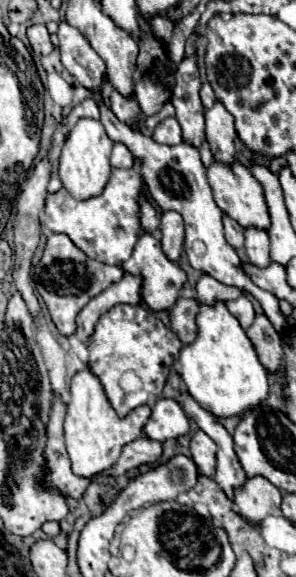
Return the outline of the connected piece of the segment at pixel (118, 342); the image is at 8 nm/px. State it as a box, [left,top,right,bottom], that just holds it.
[88,304,182,416]

